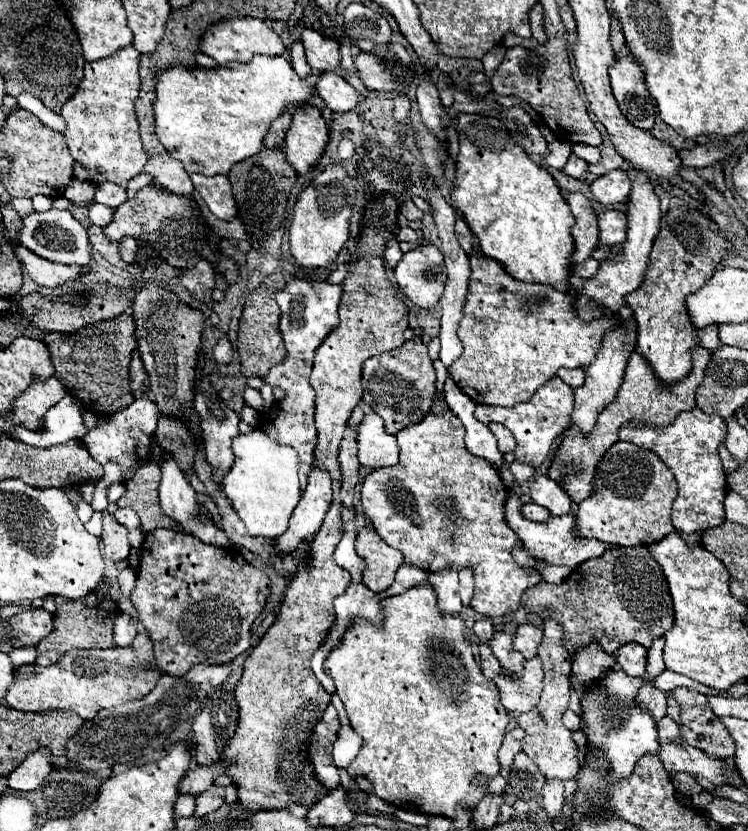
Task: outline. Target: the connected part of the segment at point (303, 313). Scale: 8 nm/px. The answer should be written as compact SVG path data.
M294 278L278 294L276 302L280 306L280 332L288 350L288 356L282 364L274 366L266 376L266 382L272 386L282 386L286 390L284 400L272 406L264 420L262 430L276 440L278 444L288 444L298 452L300 488L305 490L308 474L314 462L316 446L316 428L314 428L314 388L310 386L310 372L314 364L314 354L326 336L338 324L338 302L342 296L340 284L330 284L324 278Z

